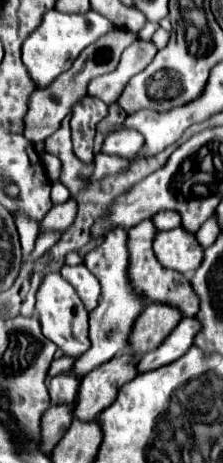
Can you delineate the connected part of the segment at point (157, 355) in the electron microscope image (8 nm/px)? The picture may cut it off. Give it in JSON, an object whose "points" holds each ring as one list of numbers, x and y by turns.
{"points":[[181,319,179,325,171,331,171,335,163,341,163,345,159,345,155,351,143,355,135,363,135,369,139,373,143,373,143,371,153,371,167,363,173,363,175,359,185,355,187,349,193,345,193,337,197,335,199,327,201,325,197,319]]}

